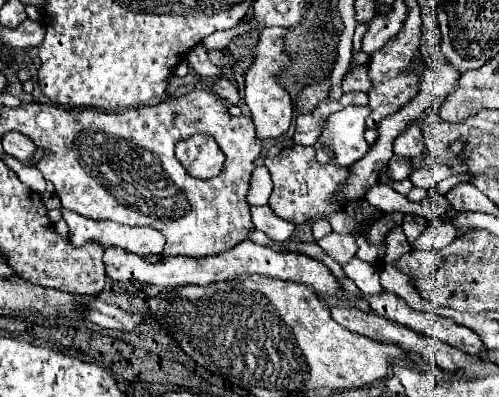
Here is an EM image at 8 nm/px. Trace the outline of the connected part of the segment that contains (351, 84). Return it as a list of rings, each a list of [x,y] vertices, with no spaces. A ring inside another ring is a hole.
[[[361,66],[361,68],[353,70],[353,74],[343,80],[341,88],[343,88],[343,92],[355,92],[355,90],[369,92],[371,90],[371,82],[367,78],[367,66]]]

